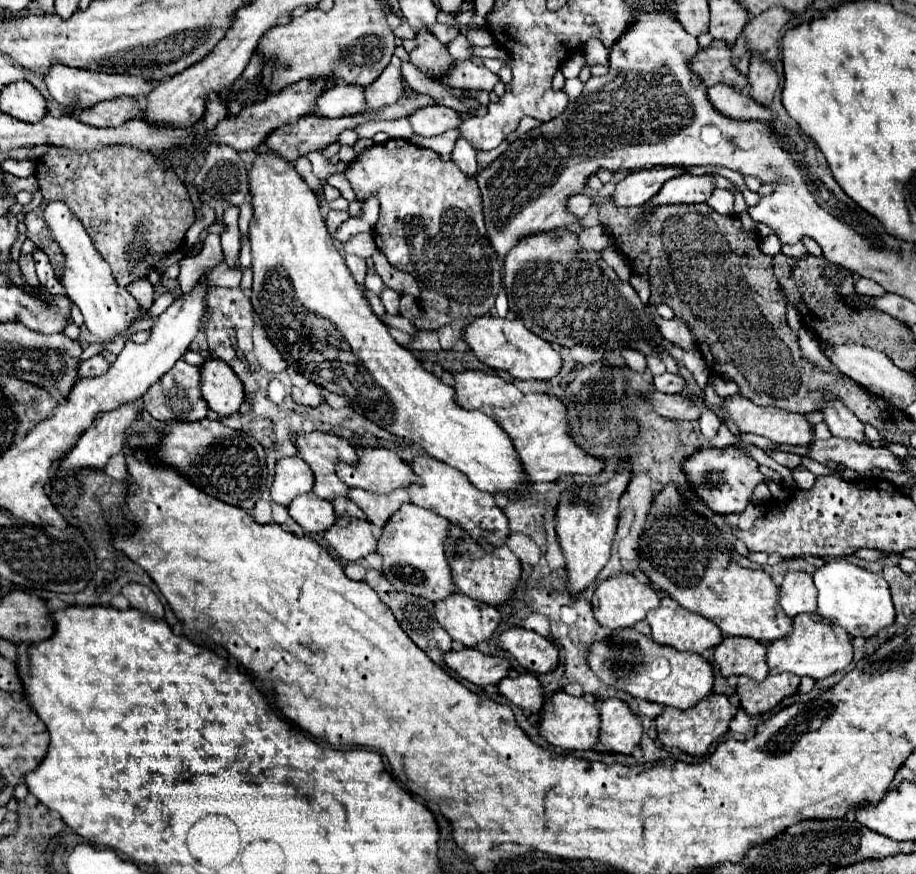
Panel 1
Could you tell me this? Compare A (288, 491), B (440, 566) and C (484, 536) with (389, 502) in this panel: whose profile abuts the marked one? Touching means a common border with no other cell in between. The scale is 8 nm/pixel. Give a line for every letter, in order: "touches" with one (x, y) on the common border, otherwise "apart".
A: apart
B: touches (396, 512)
C: touches (408, 495)

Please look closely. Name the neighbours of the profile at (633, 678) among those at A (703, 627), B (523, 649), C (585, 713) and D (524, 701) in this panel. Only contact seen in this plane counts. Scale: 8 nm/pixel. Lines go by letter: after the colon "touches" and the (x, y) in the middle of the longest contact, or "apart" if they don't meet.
A: touches (672, 646)
B: apart
C: apart
D: apart

